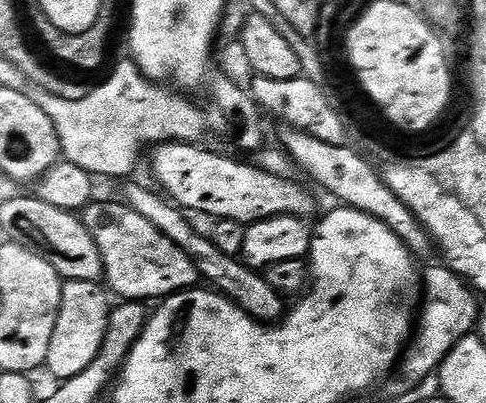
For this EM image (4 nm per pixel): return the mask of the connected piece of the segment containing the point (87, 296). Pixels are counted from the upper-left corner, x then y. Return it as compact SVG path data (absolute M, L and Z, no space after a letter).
M87 280L66 281L61 287L61 307L59 316L55 320L55 332L51 332L51 348L47 348L47 360L44 369L50 370L57 380L79 376L99 356L103 348L105 333L109 327L109 312L111 309L111 294L101 282L88 282Z

